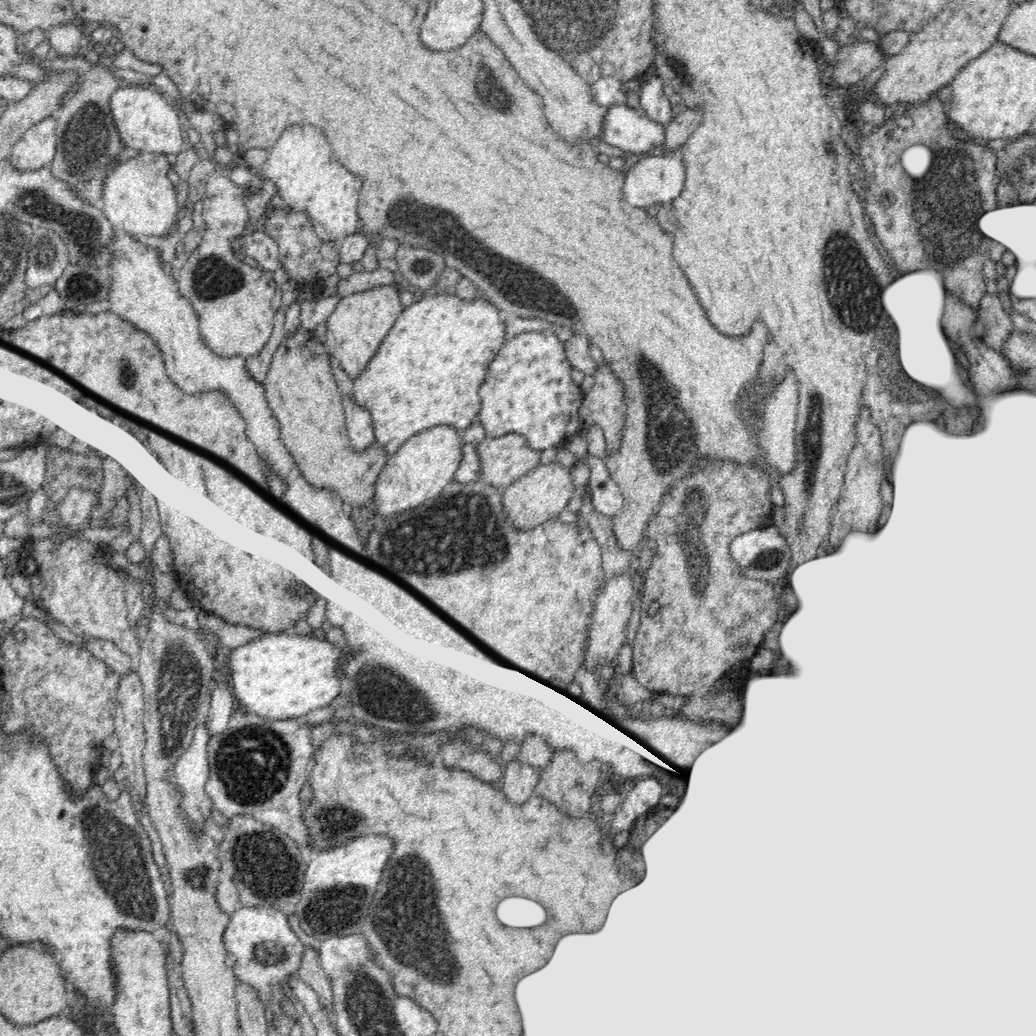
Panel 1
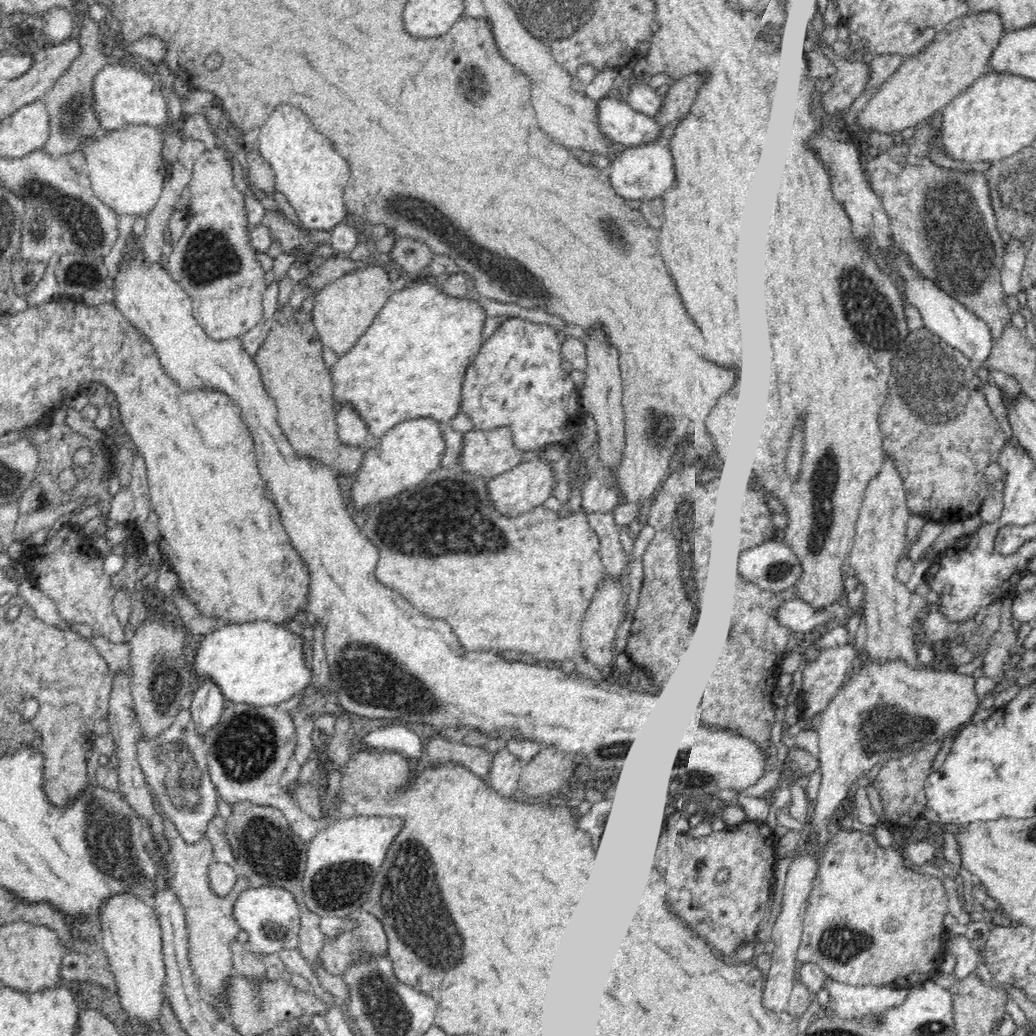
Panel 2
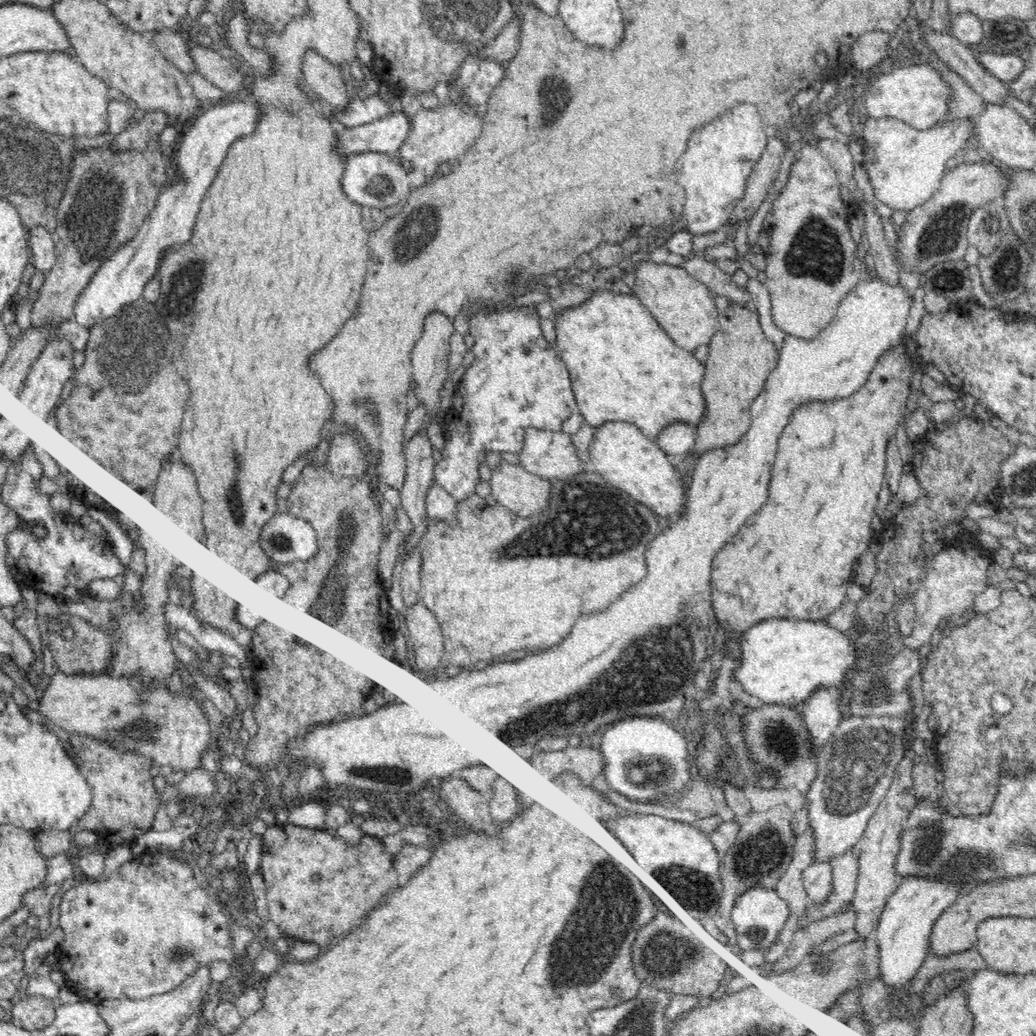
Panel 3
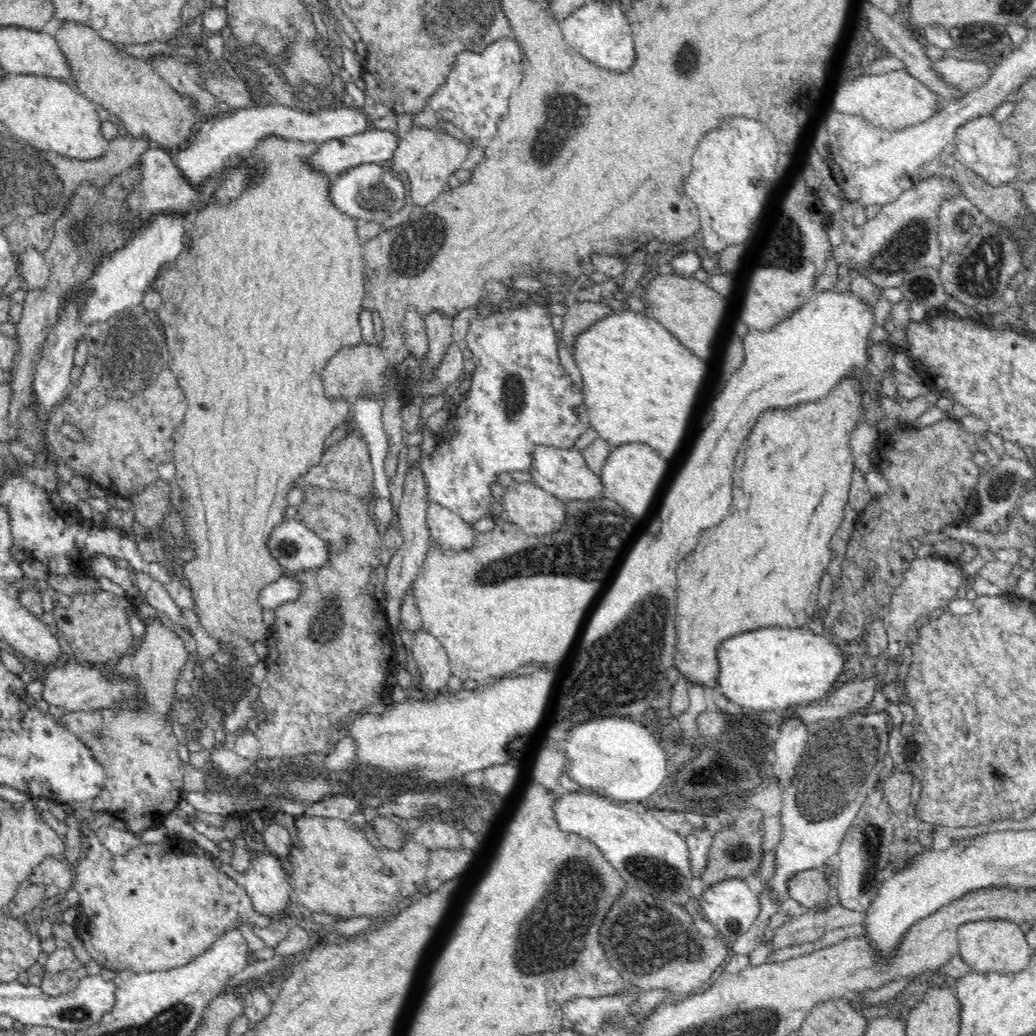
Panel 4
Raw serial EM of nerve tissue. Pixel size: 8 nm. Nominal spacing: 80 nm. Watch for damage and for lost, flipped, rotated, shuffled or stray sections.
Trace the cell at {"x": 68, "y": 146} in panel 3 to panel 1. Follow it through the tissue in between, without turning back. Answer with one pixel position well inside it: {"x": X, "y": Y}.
{"x": 1034, "y": 164}

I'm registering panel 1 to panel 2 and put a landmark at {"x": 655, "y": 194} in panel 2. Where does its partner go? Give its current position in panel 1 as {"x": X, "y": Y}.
{"x": 673, "y": 201}

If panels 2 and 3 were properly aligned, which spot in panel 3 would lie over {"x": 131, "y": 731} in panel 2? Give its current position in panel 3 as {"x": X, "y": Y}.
{"x": 903, "y": 730}

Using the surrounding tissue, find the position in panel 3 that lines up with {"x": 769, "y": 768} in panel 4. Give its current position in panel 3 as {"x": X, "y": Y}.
{"x": 792, "y": 760}

